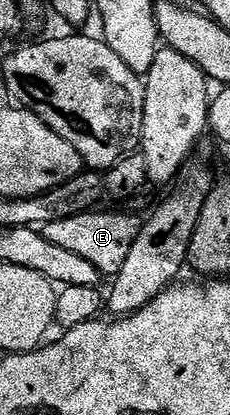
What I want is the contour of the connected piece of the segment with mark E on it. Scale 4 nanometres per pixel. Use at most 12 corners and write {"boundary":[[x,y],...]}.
{"boundary":[[83,213],[46,223],[50,243],[122,271],[142,221],[132,213]]}

